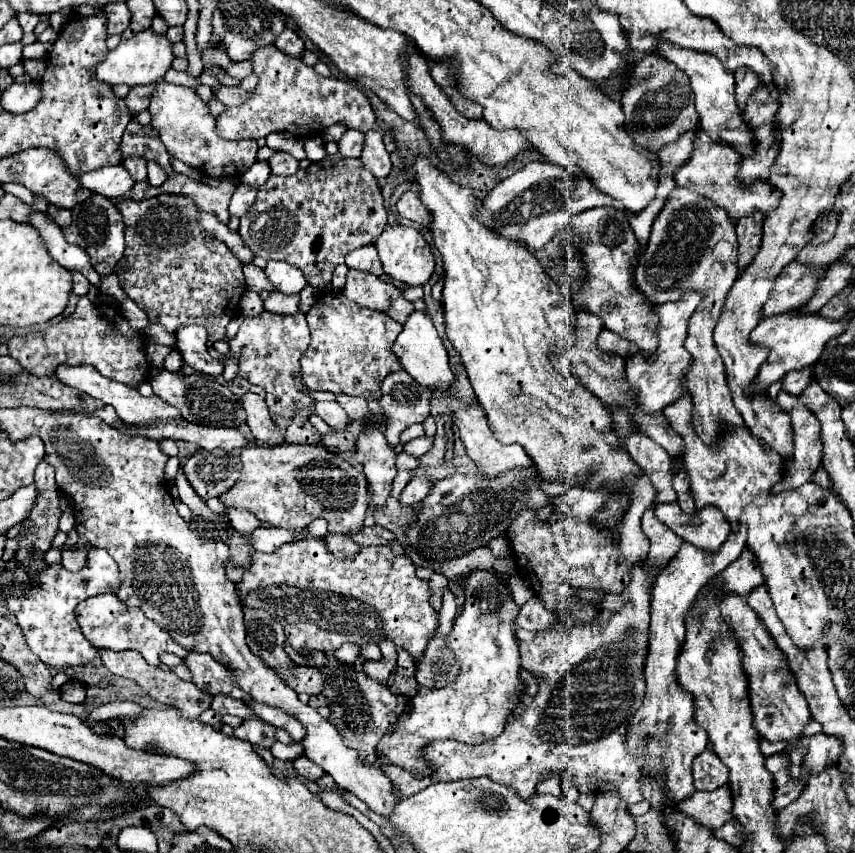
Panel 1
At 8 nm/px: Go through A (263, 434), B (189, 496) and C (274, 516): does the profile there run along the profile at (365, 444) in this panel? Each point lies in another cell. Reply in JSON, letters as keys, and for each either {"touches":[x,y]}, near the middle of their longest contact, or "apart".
{"A":"apart","B":"apart","C":{"touches":[367,490]}}

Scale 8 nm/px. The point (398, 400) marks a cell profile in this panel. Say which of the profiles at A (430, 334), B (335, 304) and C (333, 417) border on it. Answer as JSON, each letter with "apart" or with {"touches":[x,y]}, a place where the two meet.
{"A":{"touches":[416,381]},"B":{"touches":[384,379]},"C":"apart"}

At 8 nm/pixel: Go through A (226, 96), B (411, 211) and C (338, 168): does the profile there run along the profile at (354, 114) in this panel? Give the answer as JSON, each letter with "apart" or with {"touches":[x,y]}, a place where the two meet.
{"A":{"touches":[242,104]},"B":"apart","C":"apart"}

